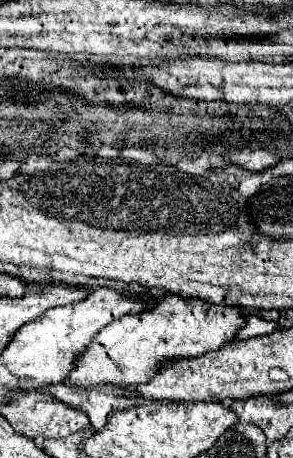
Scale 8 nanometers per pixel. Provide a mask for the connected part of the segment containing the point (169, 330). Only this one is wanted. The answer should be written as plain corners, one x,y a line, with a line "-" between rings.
166,295
152,311
124,315
122,319
104,327
96,335
94,343
76,359
76,365
70,373
70,383
80,387
94,387
104,383
136,387
138,383
154,377
162,363
182,357
198,357
220,349
220,345
232,341
238,329
244,325
246,313
240,307

